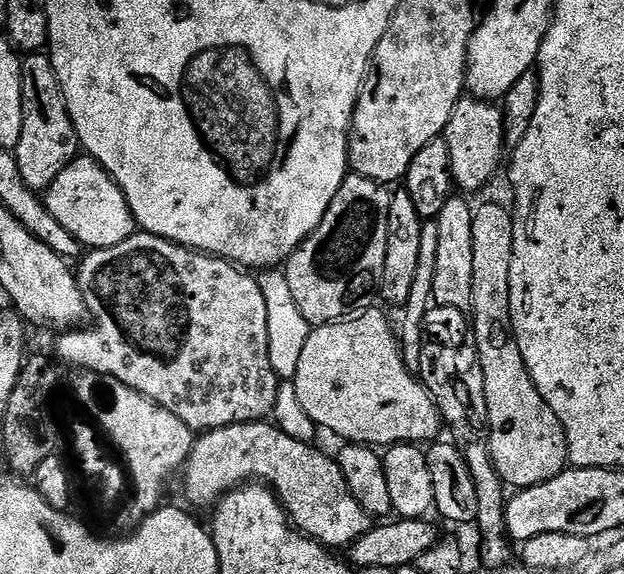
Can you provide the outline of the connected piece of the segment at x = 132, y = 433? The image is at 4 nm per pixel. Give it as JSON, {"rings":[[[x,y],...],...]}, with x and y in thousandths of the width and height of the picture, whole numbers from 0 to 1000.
{"rings":[[[181,667],[176,679],[183,686],[179,718],[163,720],[167,739],[173,739],[173,761],[178,772],[205,787],[205,801],[212,801],[212,815],[218,821],[218,838],[231,855],[234,882],[245,894],[258,883],[263,848],[276,828],[287,824],[301,805],[308,789],[311,754],[272,714],[253,707],[245,697],[236,697],[200,669]]]}

